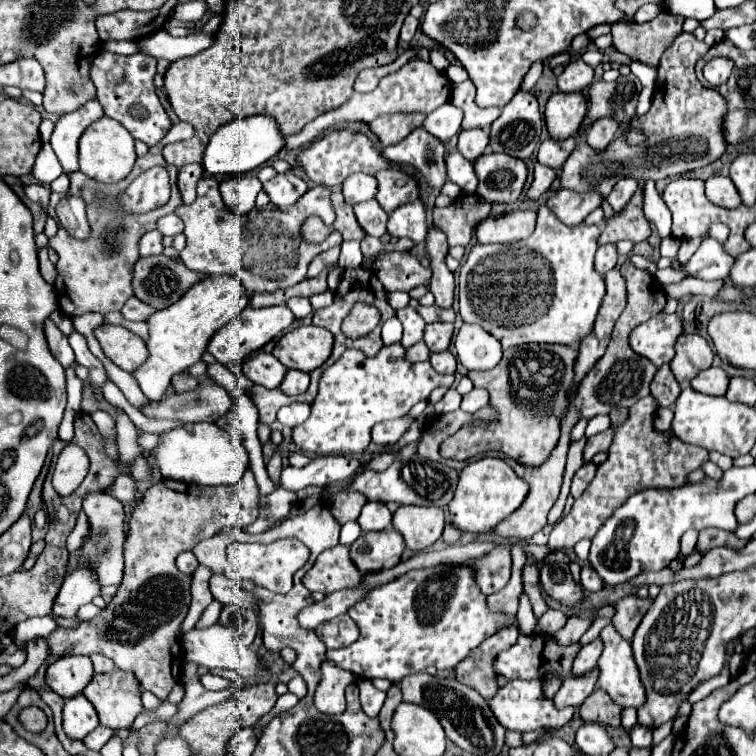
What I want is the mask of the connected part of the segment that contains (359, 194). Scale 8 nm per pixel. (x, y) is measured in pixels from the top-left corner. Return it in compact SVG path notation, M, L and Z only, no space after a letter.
M351 174L343 182L343 196L347 204L357 204L375 198L377 192L377 180L369 174Z

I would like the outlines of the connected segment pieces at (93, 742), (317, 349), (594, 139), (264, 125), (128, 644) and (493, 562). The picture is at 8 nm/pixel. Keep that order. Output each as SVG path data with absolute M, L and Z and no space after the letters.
M97 726L83 742L85 742L87 748L99 752L99 750L109 742L111 736L113 736L113 730L111 730L111 728L107 728L107 726Z
M299 326L281 336L273 348L273 356L287 368L311 372L321 366L333 348L333 336L319 326Z
M611 118L597 120L587 132L587 144L595 152L605 152L607 146L613 142L617 128L619 128L619 124L615 124L615 120L611 120Z
M251 116L243 120L233 120L225 126L221 126L209 140L205 156L203 156L203 168L209 174L245 174L269 158L273 158L283 148L283 134L277 128L275 120L269 116Z
M247 468L247 472L243 474L243 478L241 478L239 484L235 484L235 486L215 486L213 490L211 490L209 486L189 486L189 484L175 482L175 480L155 482L149 490L145 490L143 498L135 504L133 516L131 516L131 520L129 520L129 534L127 534L127 548L125 548L125 576L123 576L123 582L121 582L117 594L115 594L115 598L105 606L105 610L103 610L103 614L101 614L99 618L95 618L95 620L91 620L91 622L83 622L83 624L81 624L79 628L75 628L75 630L57 628L53 634L49 634L47 640L49 640L51 652L57 654L57 656L65 656L65 654L87 654L87 656L89 656L89 654L95 654L95 652L97 652L97 654L103 654L103 656L111 658L111 660L117 664L117 668L135 672L135 676L137 676L141 688L153 692L157 698L167 698L169 692L177 686L177 682L179 682L179 678L181 678L181 660L183 660L183 656L181 656L181 644L179 644L179 626L181 626L183 618L187 616L189 602L191 602L191 590L189 590L189 586L191 586L191 576L179 572L179 568L175 566L175 558L177 558L181 552L185 552L185 550L193 550L201 540L207 540L207 538L215 536L221 528L253 524L253 522L257 520L257 516L259 516L257 504L259 504L259 486L257 486L257 482L255 482L255 476L253 476L253 470L251 470L251 468Z
M499 544L491 552L481 558L473 558L469 562L475 574L475 582L479 590L489 596L499 592L511 578L511 546Z

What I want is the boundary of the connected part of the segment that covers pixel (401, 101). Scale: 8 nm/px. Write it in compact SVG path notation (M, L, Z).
M411 60L407 62L401 70L385 76L379 86L373 92L365 92L365 94L353 94L341 108L331 110L319 118L315 118L311 124L307 124L301 132L285 136L285 148L287 150L299 150L303 148L307 142L319 138L325 130L333 128L335 122L345 122L345 120L363 120L363 122L371 122L377 116L383 114L395 114L395 112L433 112L435 108L439 108L441 104L445 104L449 100L449 92L451 92L451 82L445 74L437 72L433 64L425 62L425 60Z

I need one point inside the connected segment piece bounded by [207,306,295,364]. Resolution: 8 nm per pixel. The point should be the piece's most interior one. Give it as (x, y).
(252, 329)

